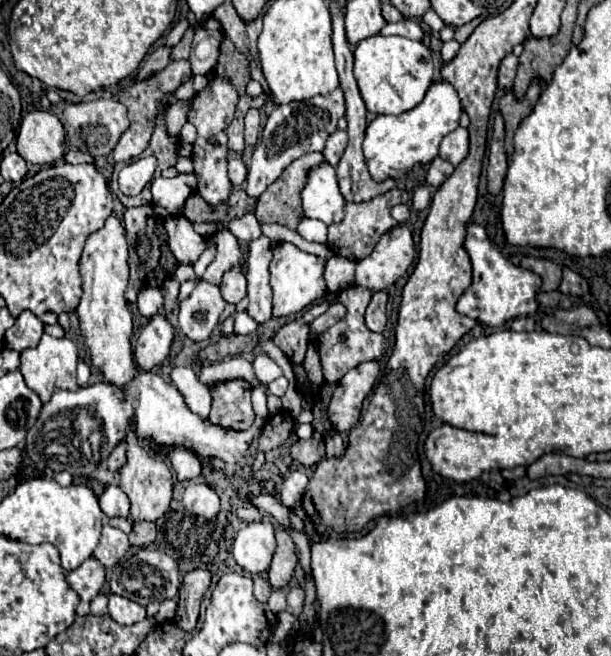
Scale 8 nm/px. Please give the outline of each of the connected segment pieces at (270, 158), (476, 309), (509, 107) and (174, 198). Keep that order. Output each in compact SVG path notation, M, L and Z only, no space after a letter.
M335 89L329 95L317 95L301 103L277 105L265 123L261 141L257 141L255 145L255 153L247 173L245 191L251 197L259 197L283 173L283 169L291 161L295 161L299 155L305 155L311 151L323 151L327 137L337 129L337 121L343 115L345 115L345 99L341 89Z
M467 224L467 235L465 235L463 247L471 257L472 284L457 301L457 311L461 315L473 317L489 327L499 327L513 317L534 315L537 312L538 303L535 301L535 295L541 287L539 275L523 267L515 267L509 259L505 259L499 253L499 249L491 245L485 229L477 224Z
M533 81L533 85L529 87L527 95L523 101L517 101L513 97L513 93L505 93L499 101L499 111L505 119L505 149L507 149L507 155L513 153L513 135L519 127L519 123L531 113L531 107L535 107L539 95L541 95L541 83L539 81Z
M177 173L173 179L153 179L151 183L151 193L153 193L153 203L169 209L169 213L177 213L179 207L183 207L187 195L195 191L199 183L199 177L193 173Z

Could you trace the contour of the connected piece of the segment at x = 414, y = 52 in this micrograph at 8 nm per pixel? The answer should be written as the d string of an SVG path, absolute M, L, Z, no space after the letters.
M373 35L363 39L355 51L353 51L353 67L355 67L355 79L361 91L361 97L367 105L367 111L381 115L399 115L403 111L413 109L419 105L425 97L425 91L429 89L433 81L433 63L431 63L431 51L421 41L411 41L405 37L385 37L385 35Z

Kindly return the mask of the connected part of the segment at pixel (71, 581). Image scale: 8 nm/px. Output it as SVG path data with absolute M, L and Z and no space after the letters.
M91 557L83 565L67 573L65 579L67 579L67 585L79 595L79 599L89 603L105 583L105 567L95 557Z

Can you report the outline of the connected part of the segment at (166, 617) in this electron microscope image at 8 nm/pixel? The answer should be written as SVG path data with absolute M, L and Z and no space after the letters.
M167 599L167 601L163 601L163 603L161 603L161 609L159 609L157 615L155 615L157 623L167 623L167 621L171 621L173 615L175 615L175 609L177 609L177 599Z

